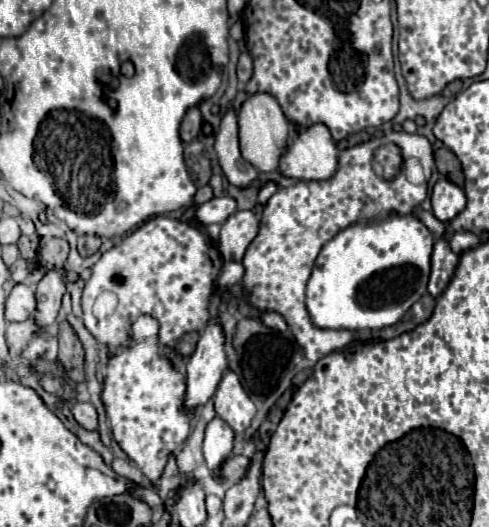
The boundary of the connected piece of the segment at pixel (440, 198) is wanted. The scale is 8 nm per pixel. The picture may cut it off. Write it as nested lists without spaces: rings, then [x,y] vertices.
[[[438,179],[432,189],[432,213],[436,219],[448,223],[466,207],[464,191],[448,179]]]

